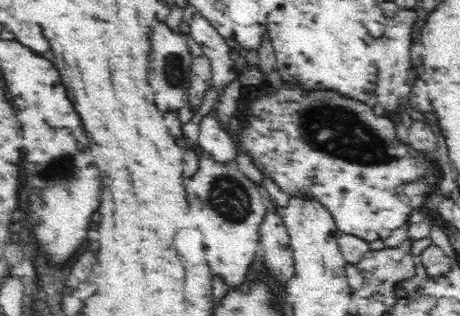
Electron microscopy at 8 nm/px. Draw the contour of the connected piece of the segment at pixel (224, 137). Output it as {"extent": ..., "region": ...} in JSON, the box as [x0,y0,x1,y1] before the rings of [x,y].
{"extent":[198,113,238,164],"region":[[[213,113],[204,116],[200,122],[198,145],[202,147],[202,152],[211,156],[212,160],[222,164],[234,161],[238,154],[234,151],[230,136]]]}

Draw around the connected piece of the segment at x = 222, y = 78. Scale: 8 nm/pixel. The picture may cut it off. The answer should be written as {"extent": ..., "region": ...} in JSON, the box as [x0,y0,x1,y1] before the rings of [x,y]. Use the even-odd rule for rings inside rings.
{"extent":[183,4,237,92],"region":[[[190,4],[183,9],[183,24],[189,34],[202,48],[204,58],[208,58],[213,84],[221,92],[226,84],[237,78],[237,70],[233,68],[233,51],[226,44],[226,39],[210,24],[210,21]]]}

